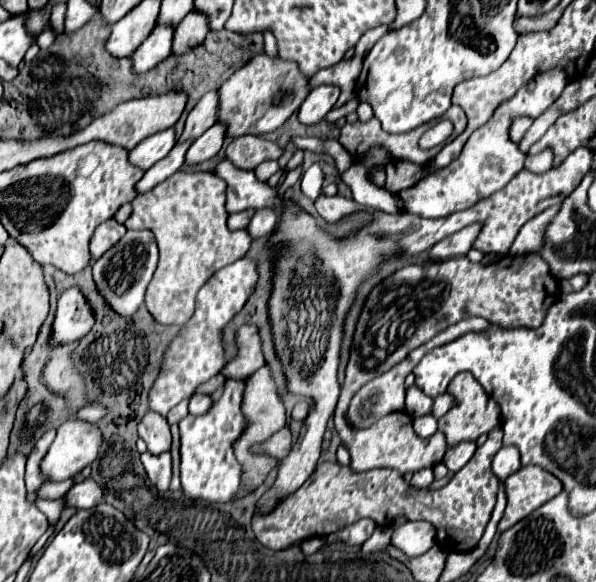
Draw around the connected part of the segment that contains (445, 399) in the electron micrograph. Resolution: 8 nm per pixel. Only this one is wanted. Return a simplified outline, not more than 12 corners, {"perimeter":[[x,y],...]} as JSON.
{"perimeter":[[447,392],[433,399],[431,415],[439,419],[453,405]]}

